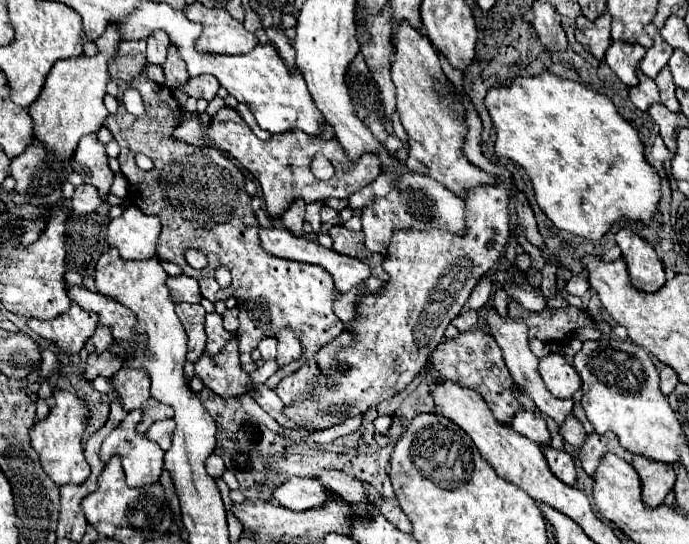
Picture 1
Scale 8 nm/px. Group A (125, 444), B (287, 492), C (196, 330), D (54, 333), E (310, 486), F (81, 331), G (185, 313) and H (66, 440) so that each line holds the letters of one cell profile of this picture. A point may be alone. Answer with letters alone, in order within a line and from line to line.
A
B E
C G
D F
H

